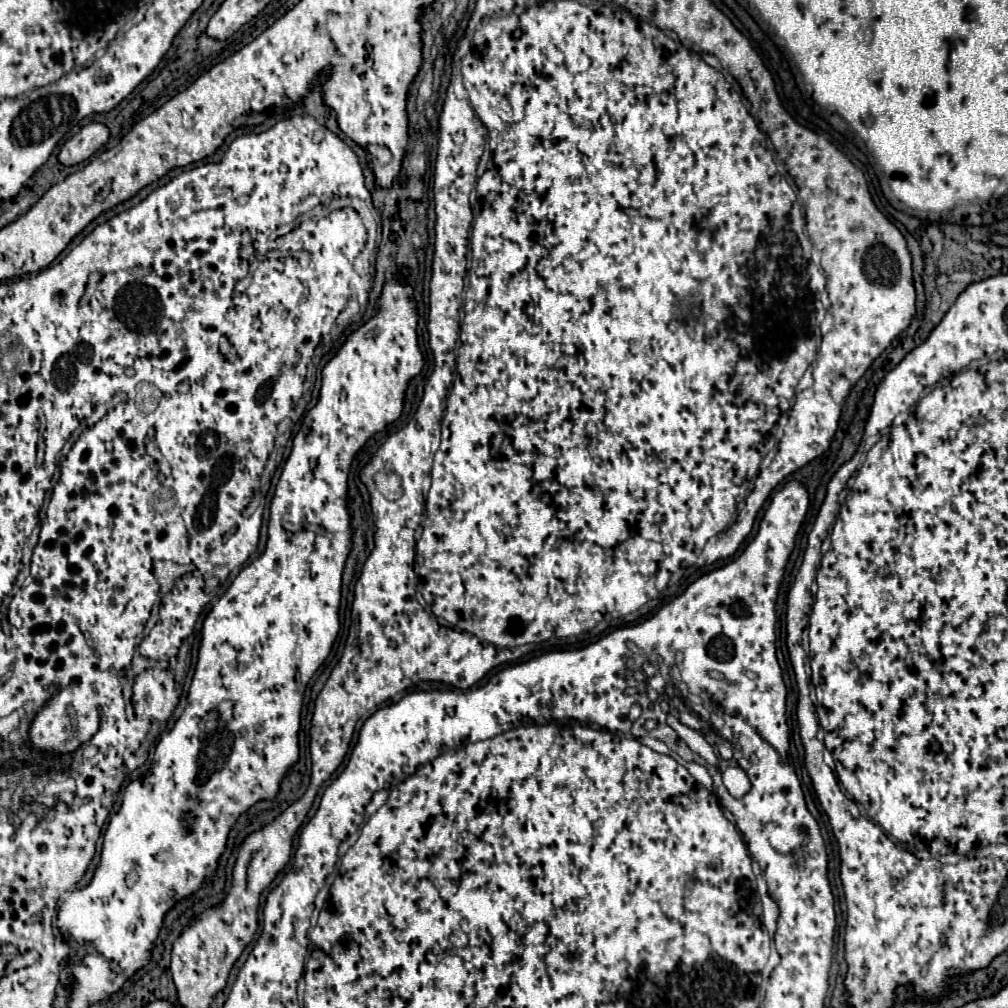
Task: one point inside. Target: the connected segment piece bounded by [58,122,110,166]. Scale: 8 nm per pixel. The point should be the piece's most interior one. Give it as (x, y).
(93, 136)

